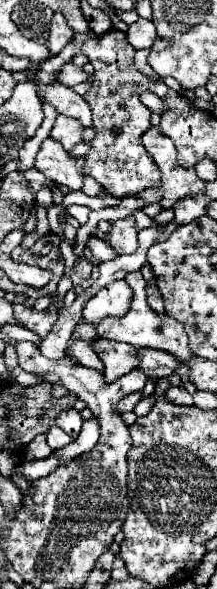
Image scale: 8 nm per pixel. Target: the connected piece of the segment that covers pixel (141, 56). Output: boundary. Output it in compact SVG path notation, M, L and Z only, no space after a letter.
M149 49L136 50L134 56L134 65L137 70L147 75L148 77L151 77L152 79L161 79L147 63L147 58L149 54Z

